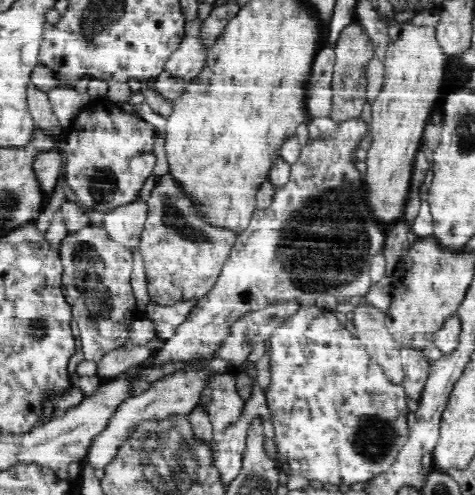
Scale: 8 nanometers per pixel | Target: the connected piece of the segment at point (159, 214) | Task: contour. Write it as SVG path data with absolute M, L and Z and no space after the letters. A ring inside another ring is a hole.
M172 173L164 174L158 178L158 182L148 199L148 220L140 241L140 254L145 266L146 283L148 283L148 295L150 299L160 306L172 306L184 300L198 301L208 292L212 291L218 275L222 272L226 259L230 256L232 247L239 238L239 233L222 225L212 225L208 221L208 213L200 210L198 200L188 193L188 188L182 186L180 178Z

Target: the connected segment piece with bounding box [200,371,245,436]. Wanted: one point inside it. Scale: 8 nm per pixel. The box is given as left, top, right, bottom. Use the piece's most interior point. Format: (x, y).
(221, 398)

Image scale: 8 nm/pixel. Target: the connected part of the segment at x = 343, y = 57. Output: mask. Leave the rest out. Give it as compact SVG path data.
M354 20L344 27L335 44L335 65L333 68L333 105L331 118L334 120L346 120L348 116L360 116L362 106L367 102L367 82L364 76L366 62L375 55L372 40L364 33L357 21Z

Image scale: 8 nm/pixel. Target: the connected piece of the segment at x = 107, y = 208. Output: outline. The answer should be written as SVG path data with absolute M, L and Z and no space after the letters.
M104 99L80 111L68 130L64 140L67 163L65 166L65 183L74 195L74 202L88 209L108 214L116 208L124 207L140 197L140 191L146 179L153 174L157 161L153 152L153 125L140 118L124 112L119 106Z

